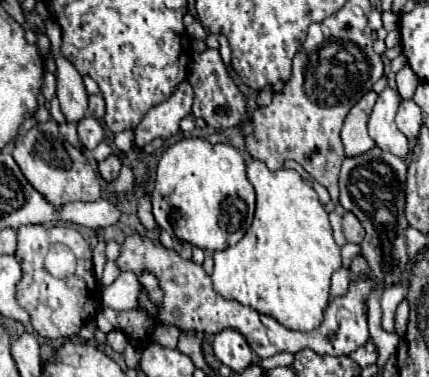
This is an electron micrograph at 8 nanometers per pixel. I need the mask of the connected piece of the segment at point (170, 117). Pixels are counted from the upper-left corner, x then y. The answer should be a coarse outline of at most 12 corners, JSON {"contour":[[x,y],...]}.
{"contour":[[192,87],[174,93],[150,109],[134,129],[136,147],[168,139],[190,115]]}

